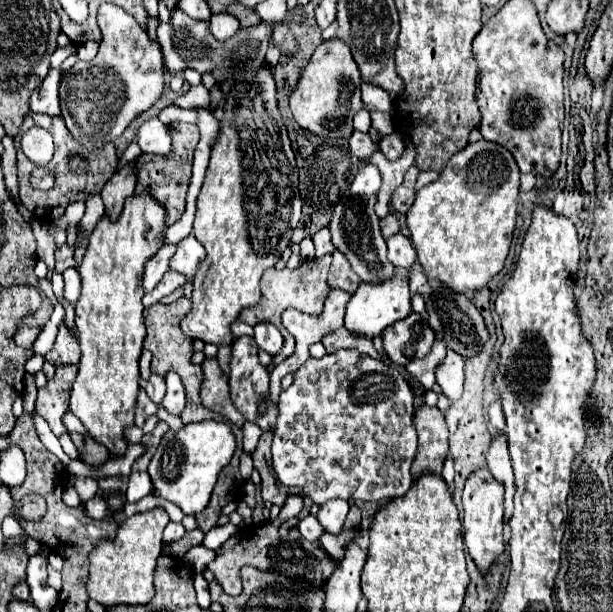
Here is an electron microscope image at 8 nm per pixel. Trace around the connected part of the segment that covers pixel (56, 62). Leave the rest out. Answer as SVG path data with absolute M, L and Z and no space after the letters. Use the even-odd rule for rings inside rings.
M69 43L64 47L58 47L56 51L51 55L50 67L59 68L64 60L72 53L77 53L77 46L73 43Z

